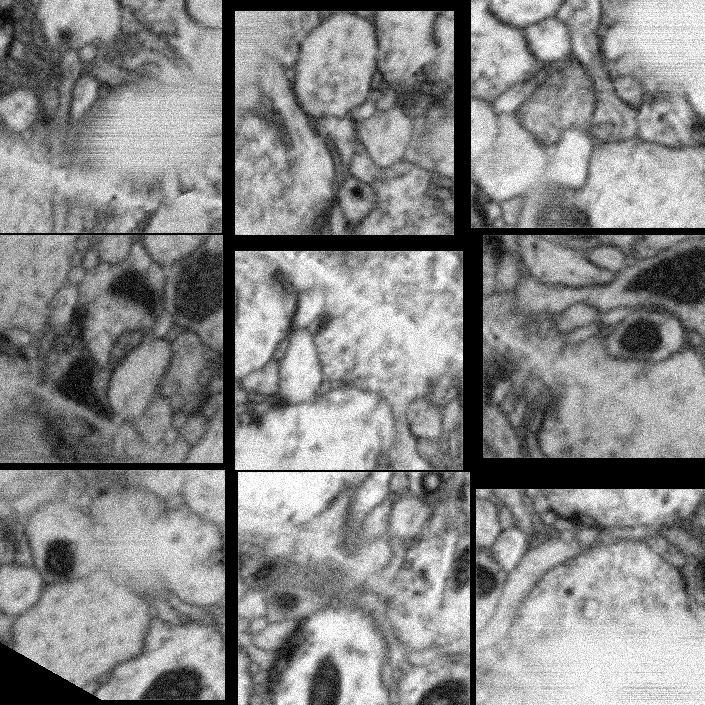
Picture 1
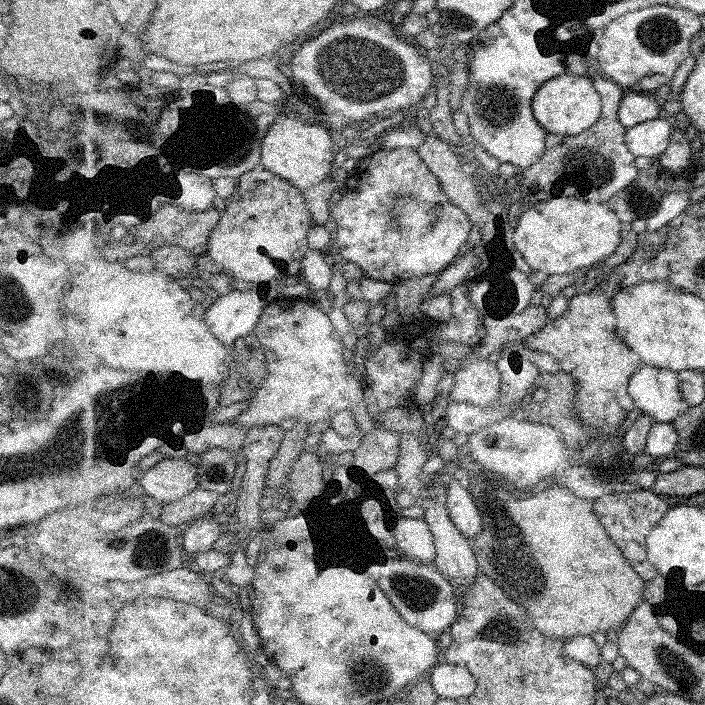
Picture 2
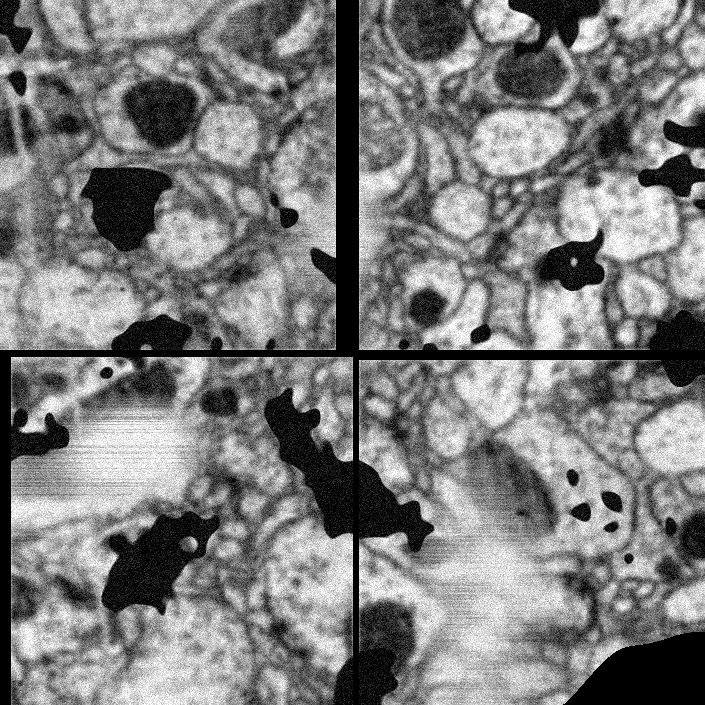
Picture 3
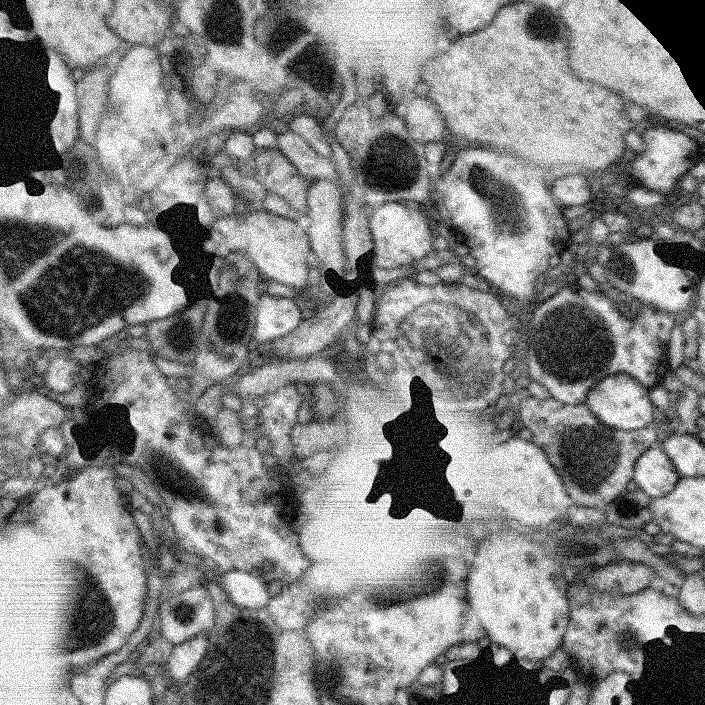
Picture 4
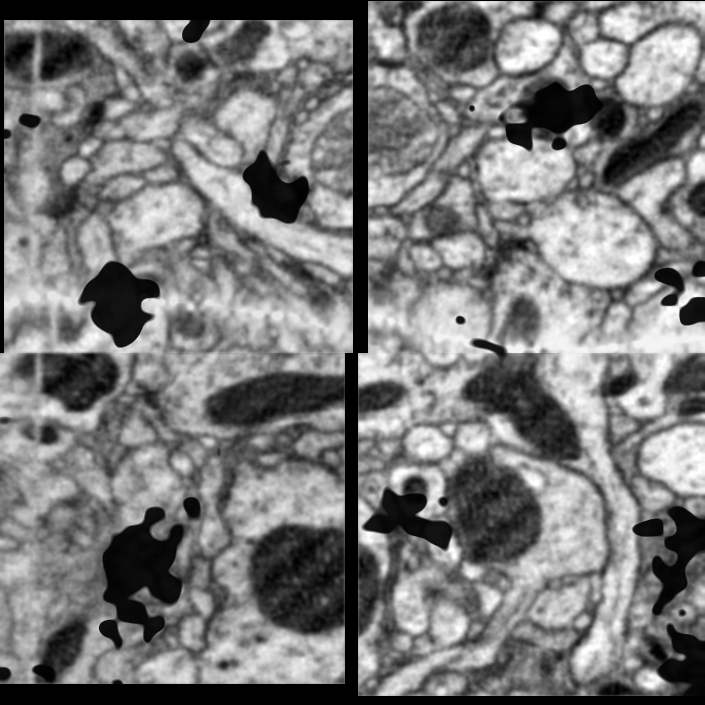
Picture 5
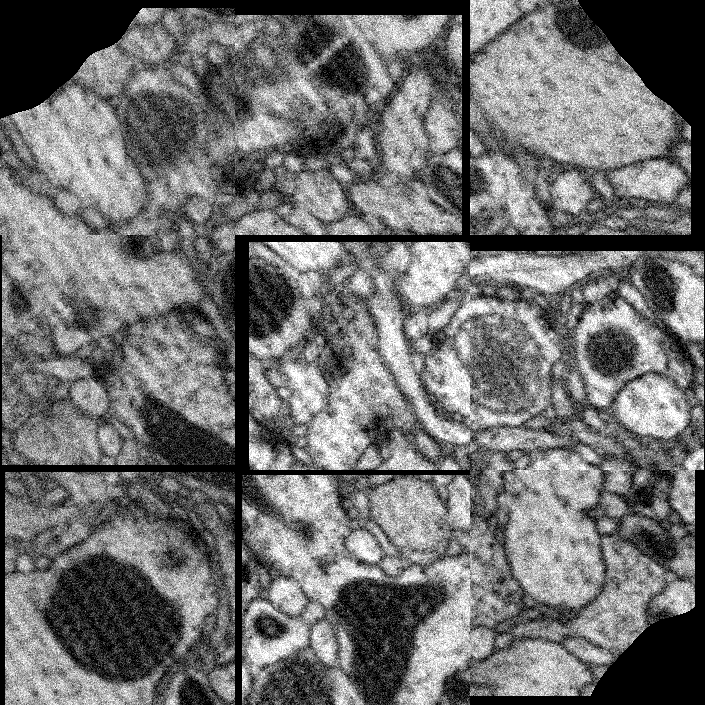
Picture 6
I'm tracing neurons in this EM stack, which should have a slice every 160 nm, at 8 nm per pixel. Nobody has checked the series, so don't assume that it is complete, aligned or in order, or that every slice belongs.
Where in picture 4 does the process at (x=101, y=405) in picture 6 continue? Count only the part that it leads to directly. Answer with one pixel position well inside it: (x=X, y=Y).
(x=61, y=373)

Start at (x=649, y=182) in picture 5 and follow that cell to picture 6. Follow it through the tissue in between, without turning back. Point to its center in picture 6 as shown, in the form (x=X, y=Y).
(x=616, y=623)

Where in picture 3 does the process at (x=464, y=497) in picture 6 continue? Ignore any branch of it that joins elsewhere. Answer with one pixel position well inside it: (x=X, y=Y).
(x=463, y=211)

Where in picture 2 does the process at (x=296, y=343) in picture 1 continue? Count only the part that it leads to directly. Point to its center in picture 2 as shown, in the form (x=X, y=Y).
(x=237, y=313)

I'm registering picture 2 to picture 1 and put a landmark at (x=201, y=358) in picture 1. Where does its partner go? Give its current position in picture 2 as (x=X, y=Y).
(x=195, y=227)

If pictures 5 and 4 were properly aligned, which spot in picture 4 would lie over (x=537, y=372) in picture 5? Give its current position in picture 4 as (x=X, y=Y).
(x=365, y=626)

